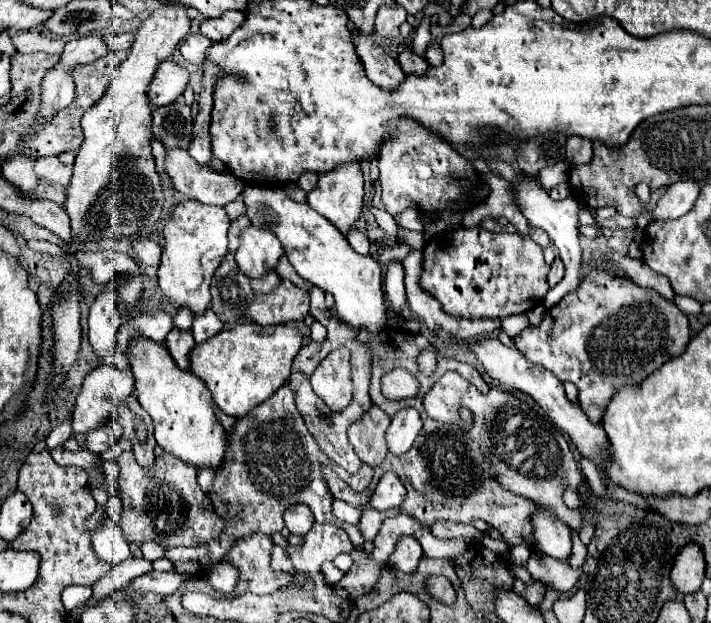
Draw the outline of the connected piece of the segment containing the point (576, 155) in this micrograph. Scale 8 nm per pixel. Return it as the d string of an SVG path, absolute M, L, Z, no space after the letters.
M570 136L566 142L566 162L568 166L574 164L586 164L592 158L592 140L580 138L580 136Z

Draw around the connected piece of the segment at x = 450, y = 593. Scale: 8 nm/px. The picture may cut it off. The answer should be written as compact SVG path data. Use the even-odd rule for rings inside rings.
M430 576L426 580L426 590L428 590L428 594L432 594L432 598L436 598L438 602L444 602L444 604L450 604L452 600L456 600L456 590L444 576Z

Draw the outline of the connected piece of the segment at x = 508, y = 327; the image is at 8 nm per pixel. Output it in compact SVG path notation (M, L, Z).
M520 314L520 316L512 316L512 318L502 318L501 328L506 332L510 338L516 338L522 330L525 330L529 326L529 320L526 318L526 314Z

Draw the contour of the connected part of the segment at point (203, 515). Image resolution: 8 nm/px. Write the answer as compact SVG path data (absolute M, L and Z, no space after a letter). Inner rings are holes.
M132 454L118 458L120 464L120 500L124 504L120 526L128 542L142 544L144 540L160 542L162 546L200 546L218 538L226 522L216 514L210 498L196 482L196 468L188 466L172 454L156 458L152 468L142 468Z

